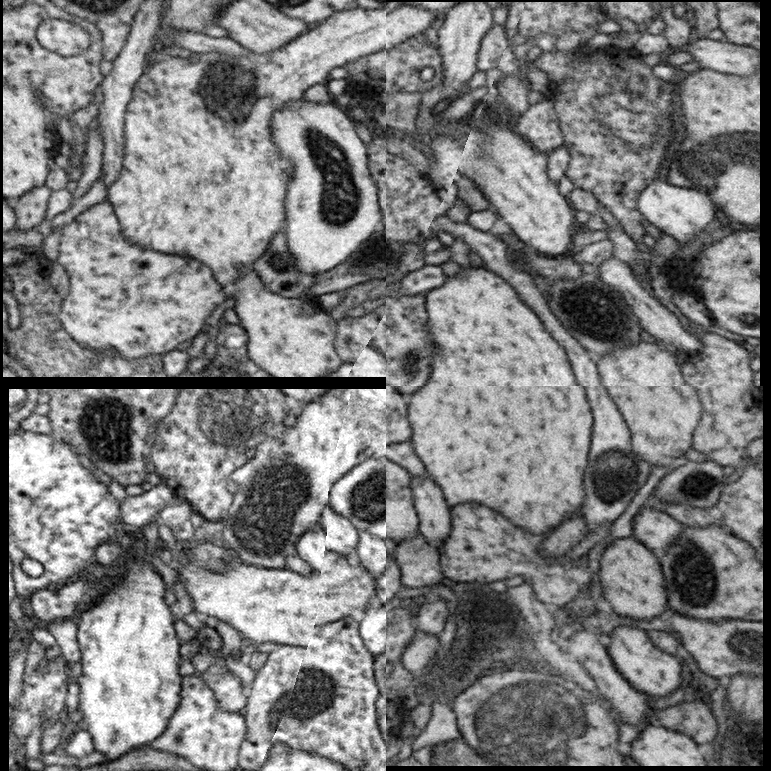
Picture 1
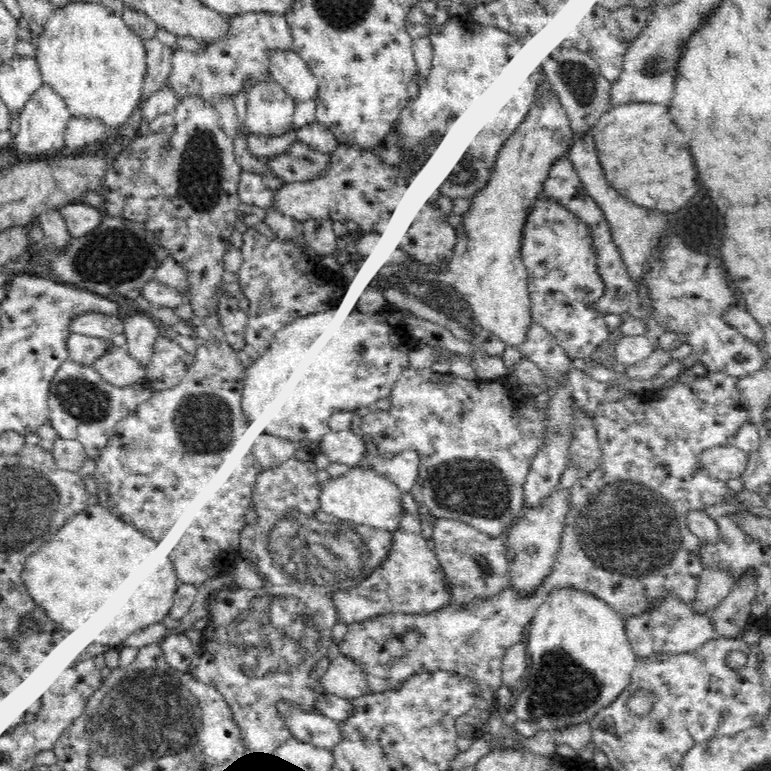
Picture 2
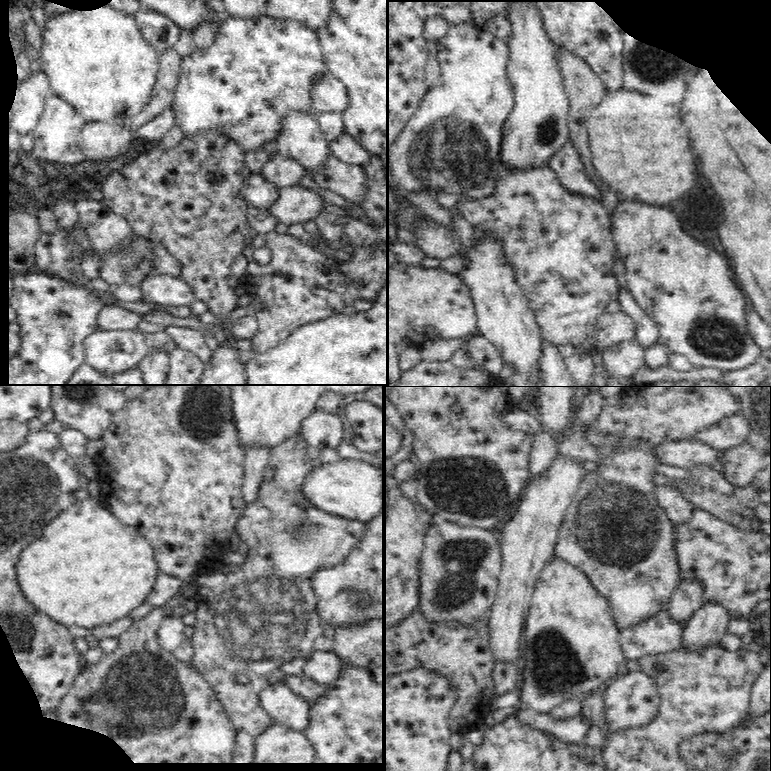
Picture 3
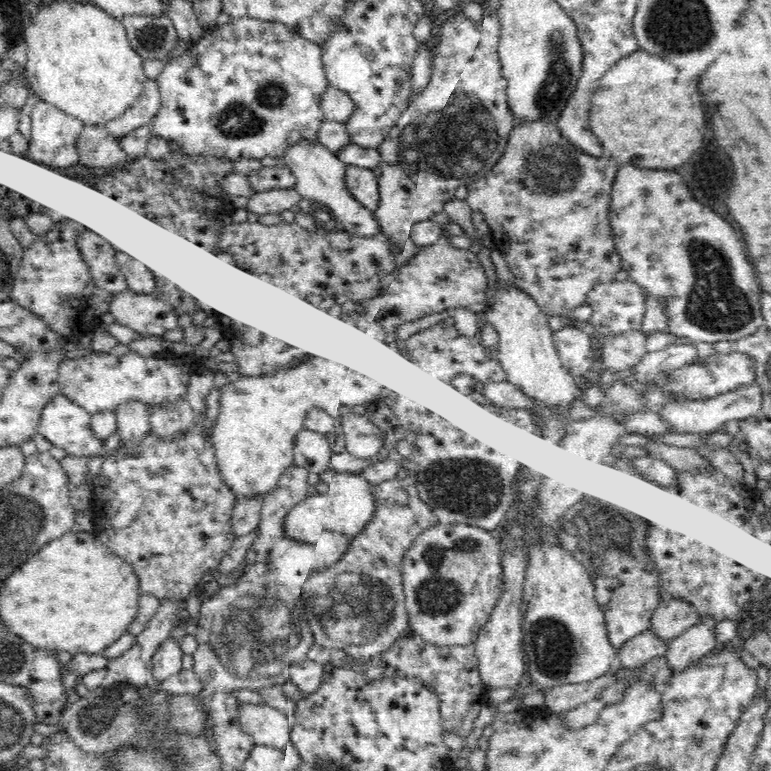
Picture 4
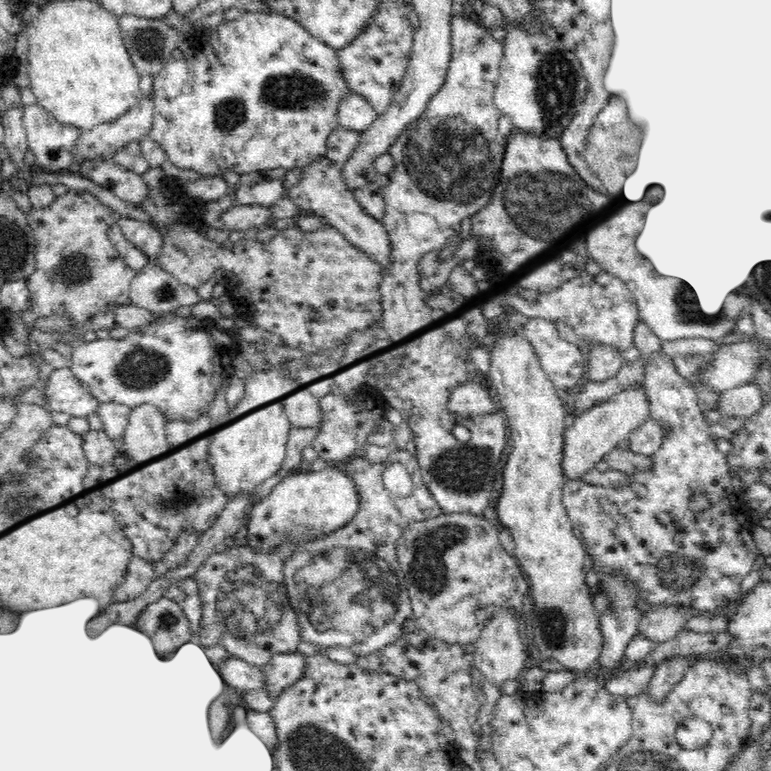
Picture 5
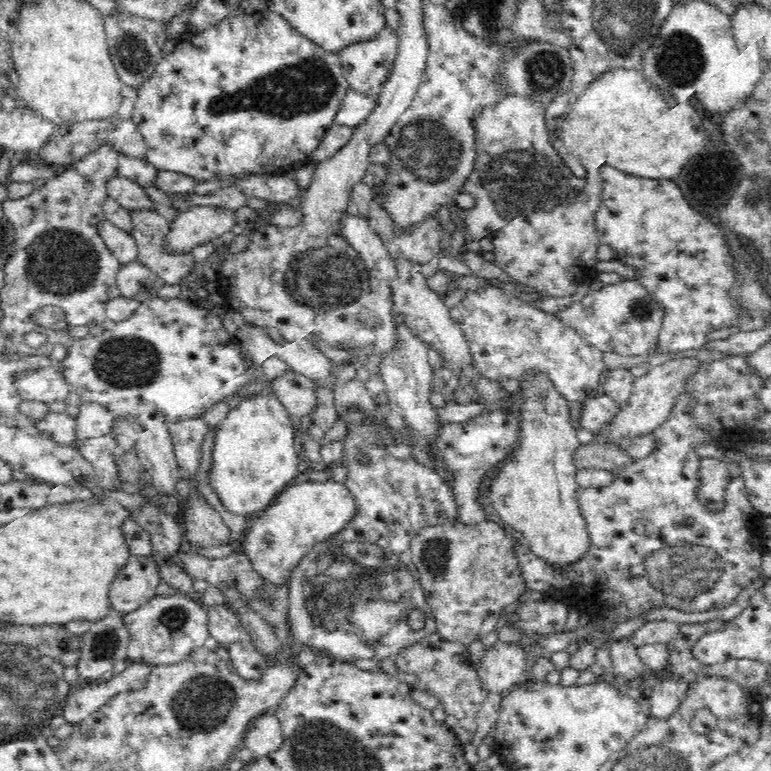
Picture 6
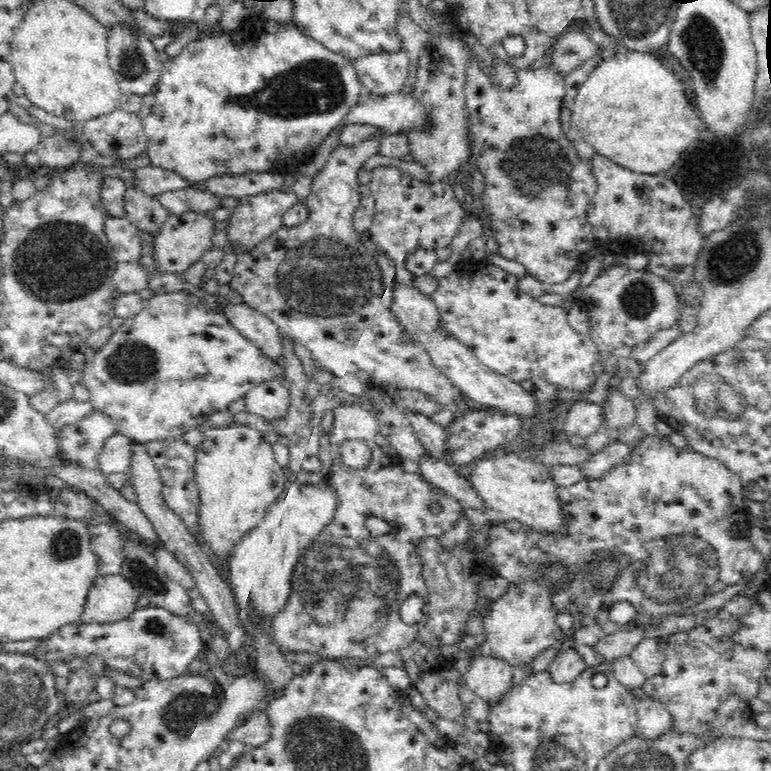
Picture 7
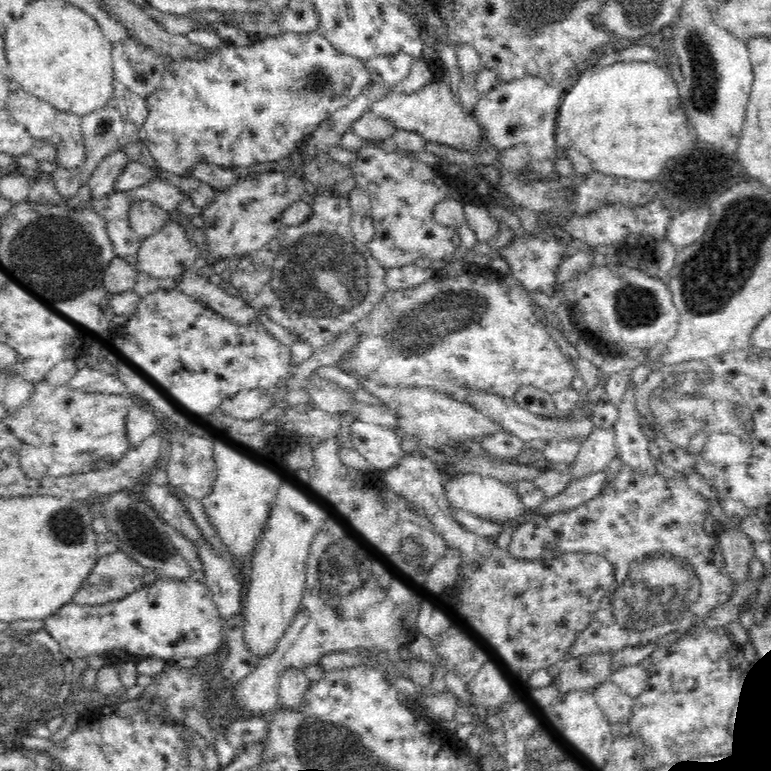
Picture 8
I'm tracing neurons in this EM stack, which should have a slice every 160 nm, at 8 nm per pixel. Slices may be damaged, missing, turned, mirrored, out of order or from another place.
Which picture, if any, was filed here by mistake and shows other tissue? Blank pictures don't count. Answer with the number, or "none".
1

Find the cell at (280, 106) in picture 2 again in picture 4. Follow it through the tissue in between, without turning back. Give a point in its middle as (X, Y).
(320, 174)

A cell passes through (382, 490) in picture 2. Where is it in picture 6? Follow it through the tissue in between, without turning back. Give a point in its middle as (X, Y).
(306, 513)

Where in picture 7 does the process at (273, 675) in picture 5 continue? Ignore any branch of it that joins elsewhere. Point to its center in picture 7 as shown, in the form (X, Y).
(178, 726)

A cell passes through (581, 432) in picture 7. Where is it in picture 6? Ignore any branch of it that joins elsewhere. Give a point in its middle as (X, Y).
(600, 409)

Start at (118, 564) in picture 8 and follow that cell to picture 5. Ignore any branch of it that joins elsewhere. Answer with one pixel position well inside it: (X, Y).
(139, 573)

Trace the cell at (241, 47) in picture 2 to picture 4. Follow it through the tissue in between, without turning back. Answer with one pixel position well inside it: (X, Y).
(253, 91)

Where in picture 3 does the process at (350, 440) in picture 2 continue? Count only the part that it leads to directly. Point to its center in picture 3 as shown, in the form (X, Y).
(323, 430)

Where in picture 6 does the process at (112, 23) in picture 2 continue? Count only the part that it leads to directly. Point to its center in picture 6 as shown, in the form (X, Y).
(64, 64)

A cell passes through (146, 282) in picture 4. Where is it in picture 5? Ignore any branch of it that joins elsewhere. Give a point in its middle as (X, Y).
(143, 235)

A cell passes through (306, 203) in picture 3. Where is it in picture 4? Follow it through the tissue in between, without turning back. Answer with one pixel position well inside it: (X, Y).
(272, 201)

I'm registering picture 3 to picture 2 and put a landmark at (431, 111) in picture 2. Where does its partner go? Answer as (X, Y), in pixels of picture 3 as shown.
(444, 121)

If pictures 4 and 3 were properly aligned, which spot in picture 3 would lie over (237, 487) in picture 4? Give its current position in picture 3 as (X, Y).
(241, 457)

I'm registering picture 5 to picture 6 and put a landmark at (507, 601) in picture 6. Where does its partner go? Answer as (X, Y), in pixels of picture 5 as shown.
(496, 602)

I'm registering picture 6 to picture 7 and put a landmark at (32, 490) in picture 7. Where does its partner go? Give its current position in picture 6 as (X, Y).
(28, 488)

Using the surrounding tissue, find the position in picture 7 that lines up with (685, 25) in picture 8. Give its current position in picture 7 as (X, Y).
(690, 15)

